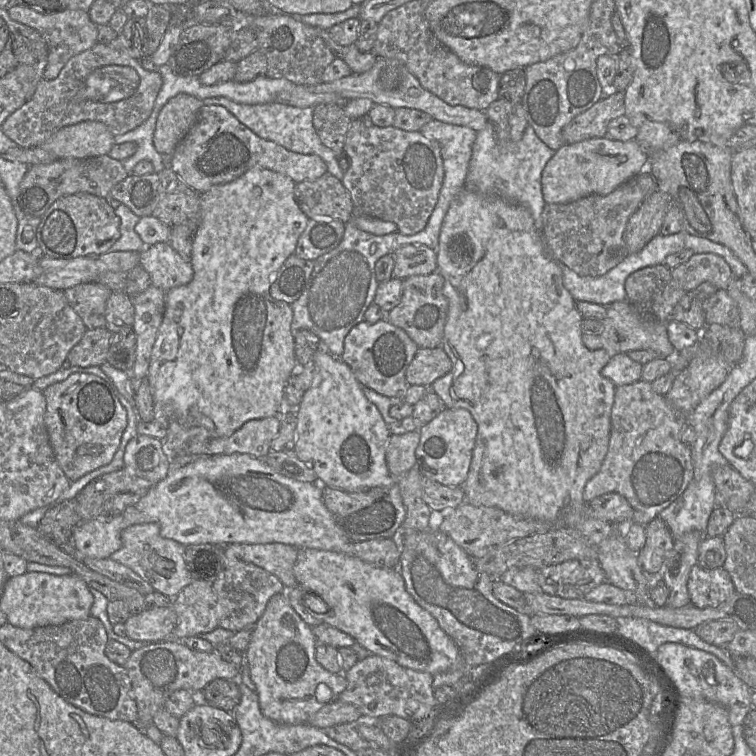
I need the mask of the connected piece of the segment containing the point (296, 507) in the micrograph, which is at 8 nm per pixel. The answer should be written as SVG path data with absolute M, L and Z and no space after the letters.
M233 453L225 455L205 455L194 457L193 460L183 466L172 466L168 475L157 484L153 485L147 494L138 502L127 507L122 513L110 517L101 517L90 521L81 521L74 529L71 537L71 545L74 551L78 554L78 558L93 558L104 559L109 558L111 554L119 550L122 546L121 533L122 531L135 524L157 523L160 527L160 535L163 538L173 539L185 547L193 544L214 544L225 546L228 544L267 544L267 543L282 543L296 547L297 549L317 549L324 551L333 551L352 555L354 542L349 539L347 534L337 525L333 515L326 508L323 498L323 487L320 484L312 484L308 482L300 482L288 477L285 477L273 468L267 465L264 459L257 459L248 454Z

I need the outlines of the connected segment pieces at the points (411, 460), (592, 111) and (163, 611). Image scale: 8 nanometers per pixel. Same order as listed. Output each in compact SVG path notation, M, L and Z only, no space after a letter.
M419 430L390 435L386 449L386 464L395 479L400 479L416 466L416 449L419 441Z
M617 91L607 98L601 98L563 128L562 137L565 144L607 136L609 122L623 114L625 114L624 92Z
M172 606L145 609L124 623L125 635L135 641L152 644L170 639L177 616Z

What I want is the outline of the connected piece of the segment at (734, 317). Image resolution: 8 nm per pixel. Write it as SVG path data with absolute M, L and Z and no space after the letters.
M717 290L702 305L706 325L721 324L740 327L739 308L725 290Z

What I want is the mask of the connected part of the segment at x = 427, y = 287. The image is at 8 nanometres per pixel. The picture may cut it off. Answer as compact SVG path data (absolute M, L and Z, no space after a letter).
M435 271L428 275L414 275L402 280L401 301L386 313L385 318L404 330L419 348L440 347L448 313L448 300L443 294L444 277Z

